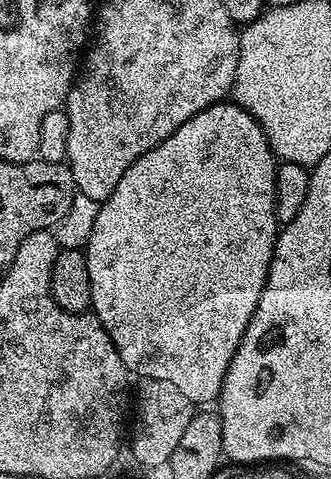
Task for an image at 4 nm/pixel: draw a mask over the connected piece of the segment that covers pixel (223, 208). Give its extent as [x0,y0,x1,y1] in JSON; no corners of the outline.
[83,100,279,404]

